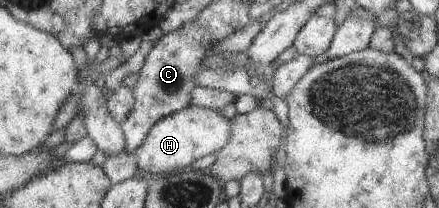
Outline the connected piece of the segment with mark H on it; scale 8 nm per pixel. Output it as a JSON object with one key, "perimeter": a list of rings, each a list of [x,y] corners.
{"perimeter":[[[193,105],[156,124],[148,140],[136,152],[139,171],[150,177],[164,177],[191,170],[203,156],[217,156],[231,142],[232,136],[232,122],[221,111]]]}

